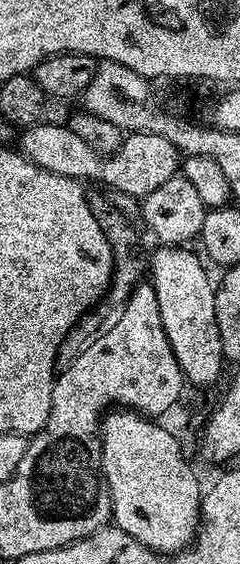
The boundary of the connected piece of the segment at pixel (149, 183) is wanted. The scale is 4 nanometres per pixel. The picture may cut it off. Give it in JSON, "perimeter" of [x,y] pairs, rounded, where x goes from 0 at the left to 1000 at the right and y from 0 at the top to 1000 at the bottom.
{"perimeter":[[[167,213],[142,223],[108,225],[71,245],[71,259],[96,278],[117,280],[138,291],[188,298],[188,305],[238,305],[238,312],[288,312],[333,319],[417,316],[438,328],[467,330],[471,335],[500,337],[504,342],[533,344],[538,349],[567,351],[567,355],[613,351],[621,340],[671,333],[671,326],[688,326],[688,319],[733,314],[750,307],[754,271],[746,264],[667,238],[533,236],[513,246],[504,262],[479,273],[433,278],[388,262],[371,262],[371,255],[354,255],[354,248],[338,248],[338,241],[321,241],[321,234],[304,234],[292,222],[242,223],[229,216],[196,215]]]}

